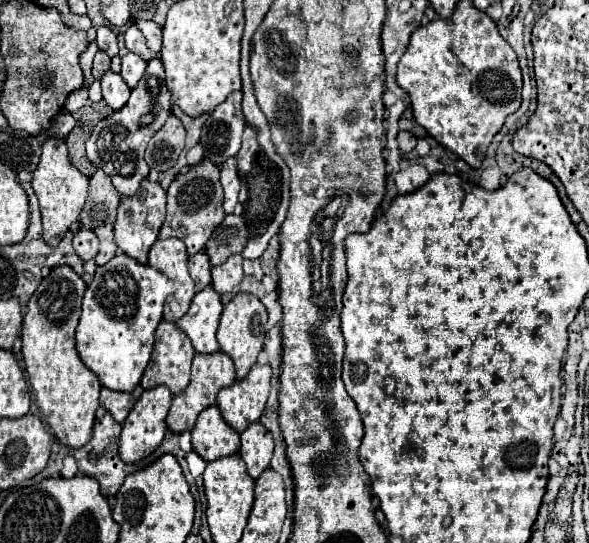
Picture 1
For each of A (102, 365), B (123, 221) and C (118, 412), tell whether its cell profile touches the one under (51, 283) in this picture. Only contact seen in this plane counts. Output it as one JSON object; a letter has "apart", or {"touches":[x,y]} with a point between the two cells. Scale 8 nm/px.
{"A":{"touches":[77,349]},"B":"apart","C":{"touches":[99,395]}}

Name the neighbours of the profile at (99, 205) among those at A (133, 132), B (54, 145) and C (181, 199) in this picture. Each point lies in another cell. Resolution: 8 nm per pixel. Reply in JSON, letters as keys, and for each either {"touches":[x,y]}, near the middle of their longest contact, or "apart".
{"A":{"touches":[110,179]},"B":{"touches":[86,199]},"C":"apart"}

